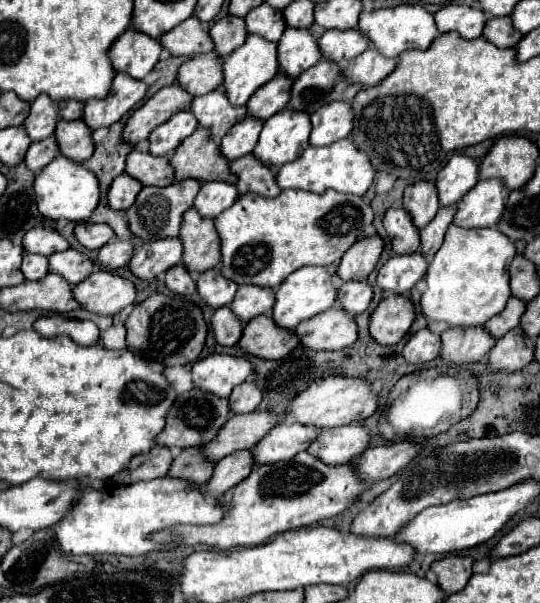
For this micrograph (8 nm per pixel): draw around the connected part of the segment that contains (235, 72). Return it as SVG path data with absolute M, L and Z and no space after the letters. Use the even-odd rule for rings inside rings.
M250 34L246 42L224 60L224 90L228 94L228 100L234 106L246 104L260 86L264 86L276 76L278 72L278 50L276 48L278 48L276 42L270 42L258 34Z

